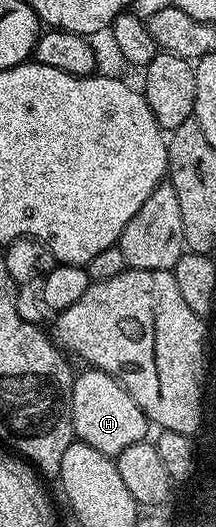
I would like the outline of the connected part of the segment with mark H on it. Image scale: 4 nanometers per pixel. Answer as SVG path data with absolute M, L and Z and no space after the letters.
M83 368L80 374L78 371L74 375L71 383L71 429L78 441L89 444L91 448L97 448L97 452L102 454L117 456L121 452L125 452L125 448L129 448L129 444L137 444L148 437L149 423L145 412L141 412L137 400L133 400L133 396L129 396L129 392L117 378L103 370Z

